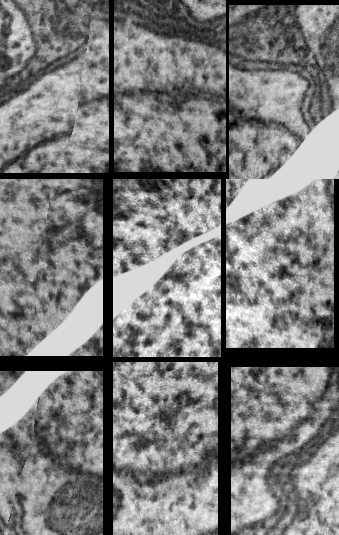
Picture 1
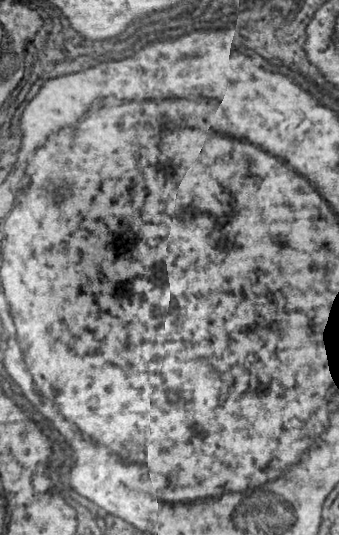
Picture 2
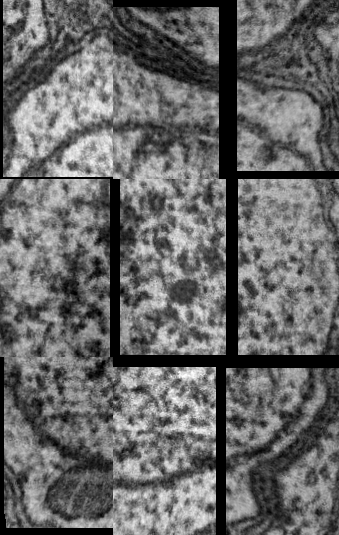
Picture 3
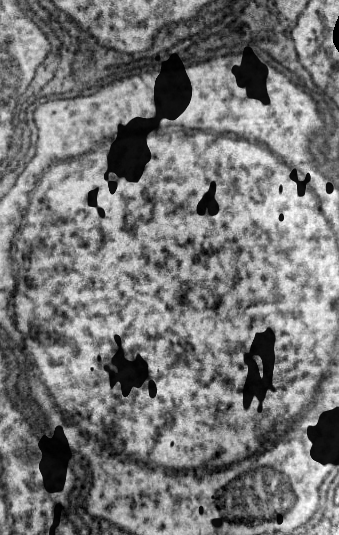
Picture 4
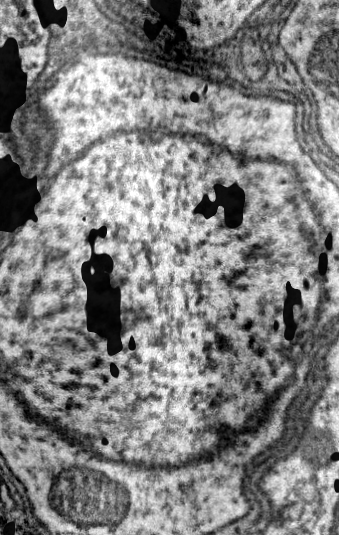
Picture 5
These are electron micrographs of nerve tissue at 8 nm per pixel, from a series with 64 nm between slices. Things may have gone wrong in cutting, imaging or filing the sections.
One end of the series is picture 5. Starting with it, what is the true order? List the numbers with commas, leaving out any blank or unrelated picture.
5, 4, 1, 3, 2

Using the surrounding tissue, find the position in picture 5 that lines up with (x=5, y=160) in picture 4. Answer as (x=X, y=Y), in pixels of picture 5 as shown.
(x=335, y=152)

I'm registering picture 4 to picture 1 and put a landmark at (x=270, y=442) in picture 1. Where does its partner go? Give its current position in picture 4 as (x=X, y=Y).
(x=86, y=438)

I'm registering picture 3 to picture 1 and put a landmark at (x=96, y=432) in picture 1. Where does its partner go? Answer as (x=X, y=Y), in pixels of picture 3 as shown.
(x=105, y=413)

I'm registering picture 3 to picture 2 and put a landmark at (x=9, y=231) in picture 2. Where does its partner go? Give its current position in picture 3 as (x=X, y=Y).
(x=334, y=244)

